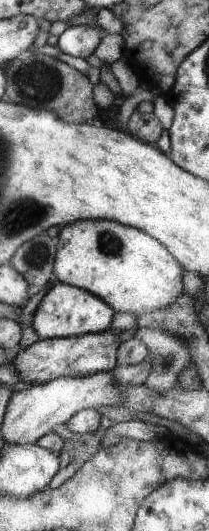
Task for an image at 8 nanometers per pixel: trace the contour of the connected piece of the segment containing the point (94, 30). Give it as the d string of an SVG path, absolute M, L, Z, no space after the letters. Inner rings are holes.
M68 25L58 35L57 46L61 53L86 59L97 46L103 32L93 25Z

